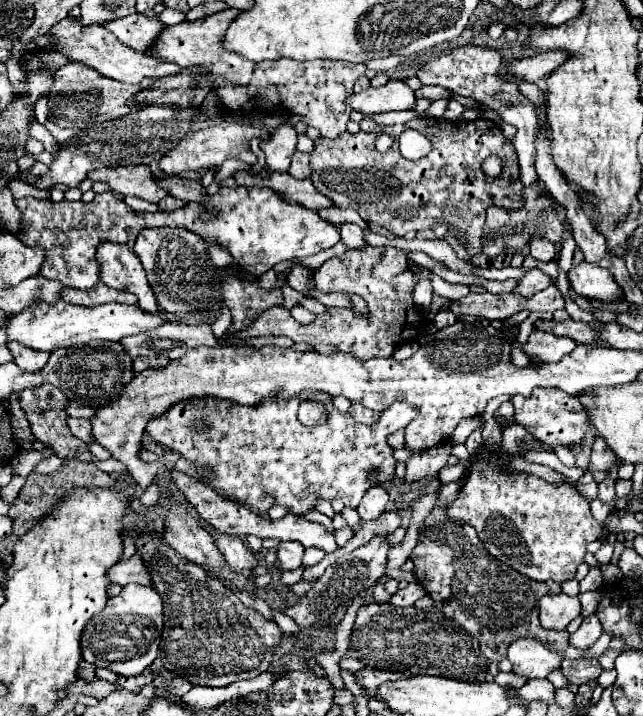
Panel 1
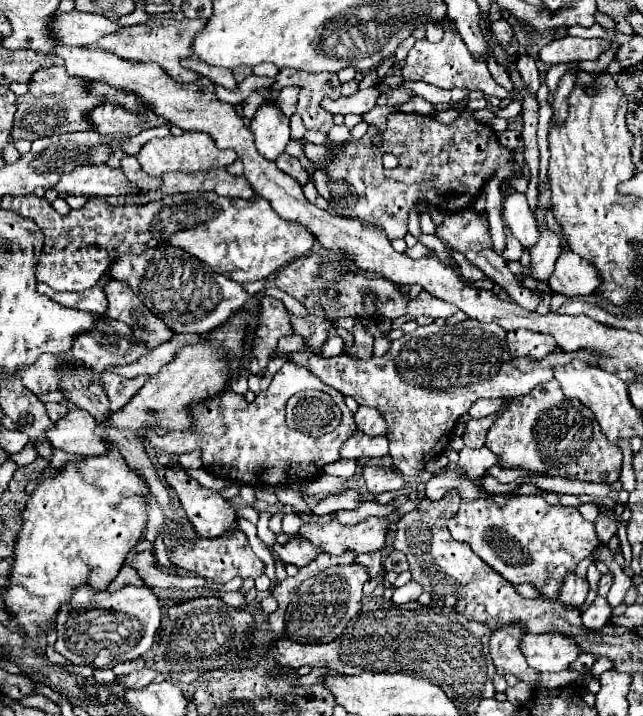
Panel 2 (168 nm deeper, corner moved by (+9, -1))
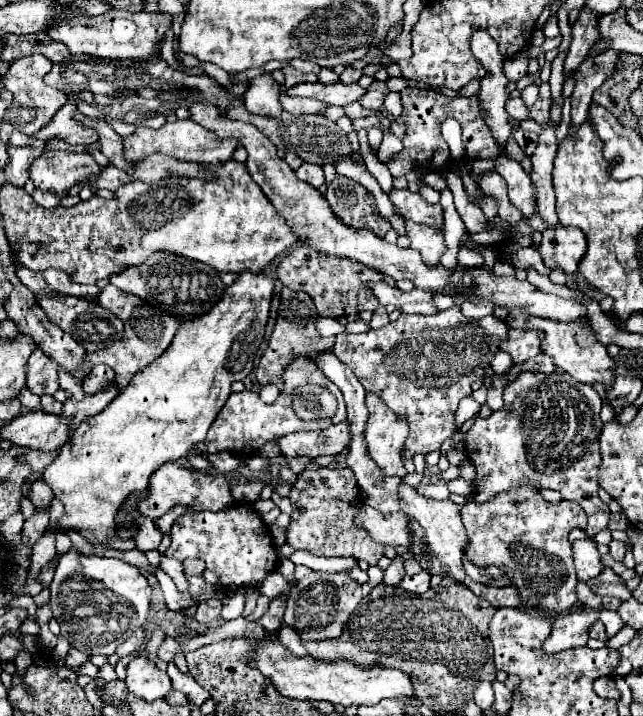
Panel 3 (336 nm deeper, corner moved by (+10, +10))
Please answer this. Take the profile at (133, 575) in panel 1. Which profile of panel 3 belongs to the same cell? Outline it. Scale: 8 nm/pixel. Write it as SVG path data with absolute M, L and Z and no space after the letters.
M140 518L138 520L138 526L140 526L140 532L136 534L136 548L140 552L148 552L148 550L154 550L158 548L162 536L160 532L156 530L154 522L150 518Z

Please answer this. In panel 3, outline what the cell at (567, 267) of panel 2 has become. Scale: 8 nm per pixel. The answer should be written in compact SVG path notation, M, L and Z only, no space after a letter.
M554 228L542 232L540 256L550 270L562 270L564 274L576 274L578 264L588 248L586 236L578 228Z

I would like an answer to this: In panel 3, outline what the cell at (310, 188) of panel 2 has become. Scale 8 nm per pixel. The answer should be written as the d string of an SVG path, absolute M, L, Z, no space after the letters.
M304 162L298 170L296 170L296 176L304 182L308 182L310 186L314 188L322 188L324 186L324 172L318 164L310 164L310 162Z

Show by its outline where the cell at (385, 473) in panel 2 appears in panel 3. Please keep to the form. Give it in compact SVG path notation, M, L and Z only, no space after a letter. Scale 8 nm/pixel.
M366 394L366 406L370 412L364 428L368 456L384 472L384 476L406 476L406 468L400 458L404 440L408 436L406 424L398 422L394 412L382 404L378 396Z

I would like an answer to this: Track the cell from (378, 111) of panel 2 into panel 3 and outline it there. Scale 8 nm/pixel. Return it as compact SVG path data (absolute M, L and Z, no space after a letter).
M360 102L348 104L344 110L346 110L346 116L348 116L348 118L368 118L368 116L378 116L378 118L382 118L382 116L384 116L380 110L364 108Z

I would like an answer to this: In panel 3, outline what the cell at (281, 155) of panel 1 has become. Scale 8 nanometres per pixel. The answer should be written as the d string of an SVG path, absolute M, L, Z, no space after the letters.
M268 74L256 76L250 82L250 86L244 94L246 110L250 114L278 118L282 114L282 104L278 100L278 90L280 90L280 84L274 82Z

